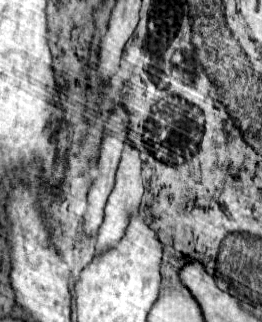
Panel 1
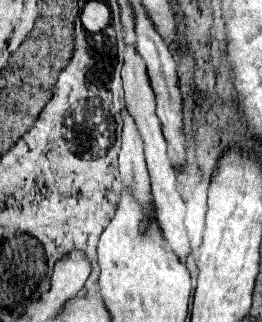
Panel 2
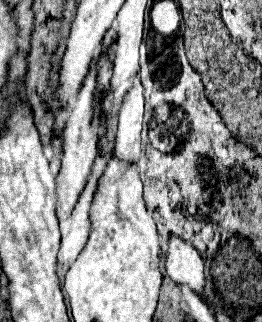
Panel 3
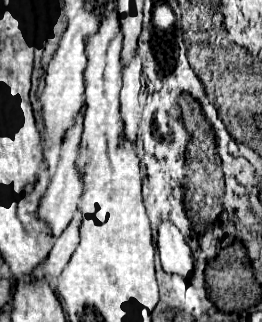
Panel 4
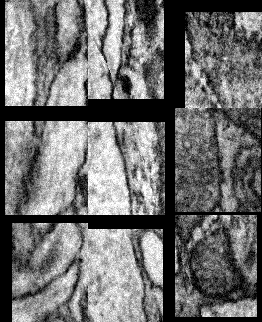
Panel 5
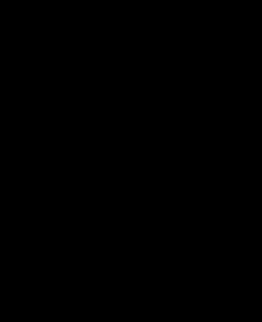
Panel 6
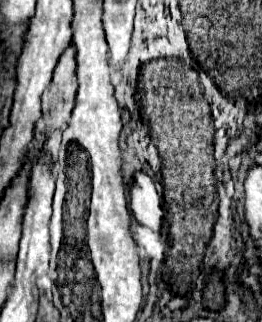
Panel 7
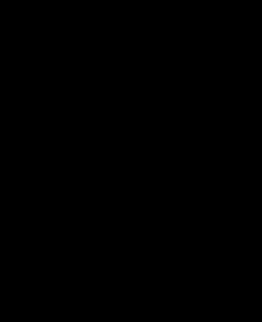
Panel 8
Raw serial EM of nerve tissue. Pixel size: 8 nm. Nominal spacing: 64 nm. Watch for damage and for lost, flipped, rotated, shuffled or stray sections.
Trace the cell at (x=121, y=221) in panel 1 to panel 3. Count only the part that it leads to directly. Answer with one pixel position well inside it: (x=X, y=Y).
(x=128, y=140)

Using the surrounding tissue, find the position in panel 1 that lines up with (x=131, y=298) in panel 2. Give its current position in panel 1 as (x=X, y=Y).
(x=130, y=298)

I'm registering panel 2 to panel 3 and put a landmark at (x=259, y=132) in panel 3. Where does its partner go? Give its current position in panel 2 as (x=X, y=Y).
(x=2, y=132)

